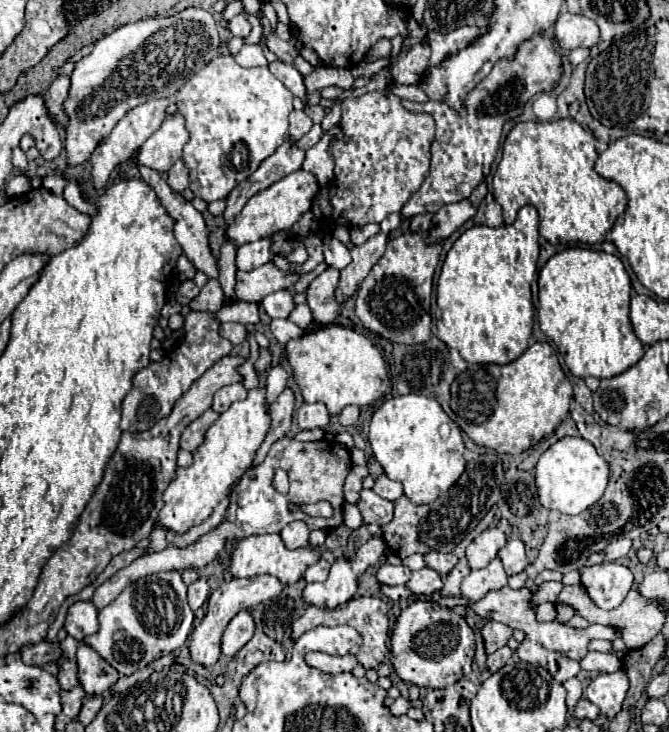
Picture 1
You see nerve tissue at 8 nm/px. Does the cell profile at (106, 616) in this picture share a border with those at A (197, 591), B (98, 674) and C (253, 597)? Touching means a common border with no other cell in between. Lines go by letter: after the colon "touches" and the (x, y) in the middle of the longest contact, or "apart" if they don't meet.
A: touches (187, 600)
B: touches (101, 656)
C: touches (189, 634)

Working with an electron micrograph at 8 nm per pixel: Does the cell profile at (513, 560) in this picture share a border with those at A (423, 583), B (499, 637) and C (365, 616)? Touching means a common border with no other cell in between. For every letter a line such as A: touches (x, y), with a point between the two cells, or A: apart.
A: apart
B: apart
C: apart

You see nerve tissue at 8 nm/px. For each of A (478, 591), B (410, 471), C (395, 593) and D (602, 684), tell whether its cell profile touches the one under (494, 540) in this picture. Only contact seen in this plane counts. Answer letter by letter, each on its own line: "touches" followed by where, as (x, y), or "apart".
A: touches (485, 566)
B: apart
C: apart
D: apart

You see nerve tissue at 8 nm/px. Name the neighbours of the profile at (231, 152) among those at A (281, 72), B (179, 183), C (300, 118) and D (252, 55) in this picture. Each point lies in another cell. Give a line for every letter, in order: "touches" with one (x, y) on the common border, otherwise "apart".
A: touches (280, 80)
B: touches (188, 171)
C: touches (288, 123)
D: touches (247, 67)

